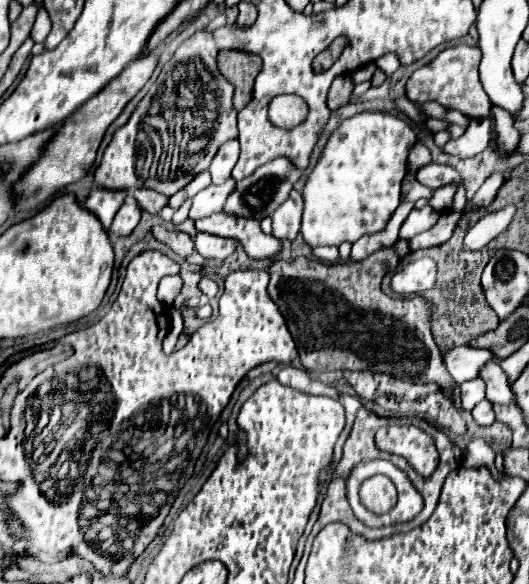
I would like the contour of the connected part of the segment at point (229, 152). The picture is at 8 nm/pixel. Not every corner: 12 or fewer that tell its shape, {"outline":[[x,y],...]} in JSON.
{"outline":[[238,140],[222,144],[210,166],[212,184],[230,178],[240,154]]}

